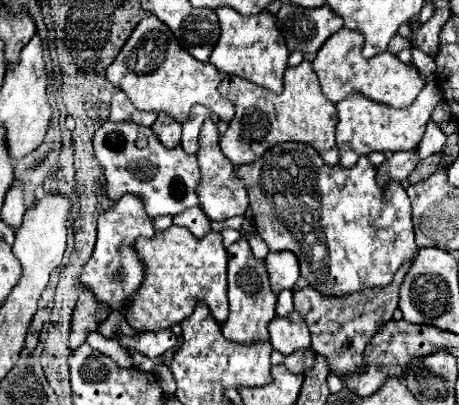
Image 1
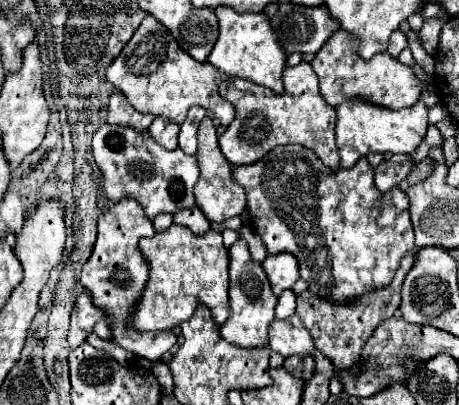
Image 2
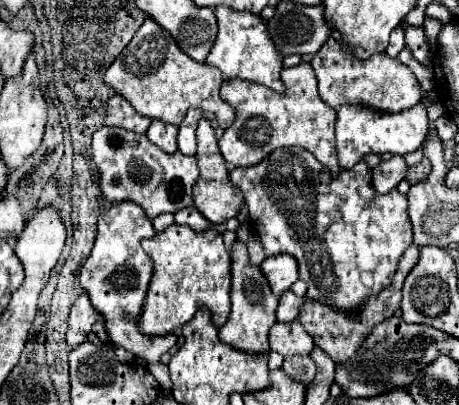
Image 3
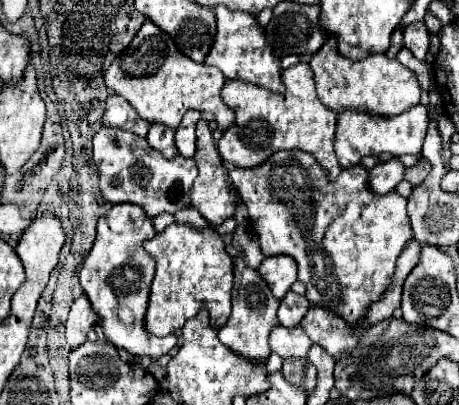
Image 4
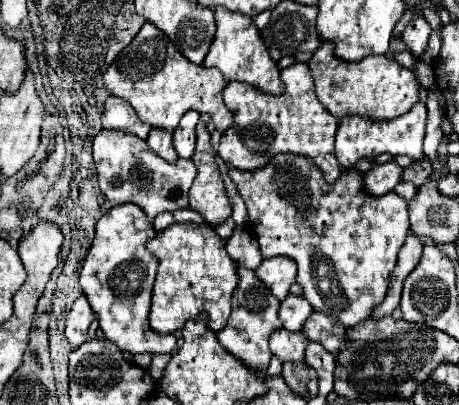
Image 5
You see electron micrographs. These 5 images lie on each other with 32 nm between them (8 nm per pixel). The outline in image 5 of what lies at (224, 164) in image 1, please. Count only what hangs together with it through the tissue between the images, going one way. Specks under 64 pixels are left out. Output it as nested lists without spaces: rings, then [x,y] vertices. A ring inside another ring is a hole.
[[[204,120],[198,122],[196,128],[196,150],[192,154],[192,162],[196,164],[196,180],[190,188],[190,208],[202,214],[202,218],[210,226],[222,224],[232,216],[232,206],[228,196],[224,194],[222,174],[214,160],[214,148],[210,144],[210,132],[204,128]]]

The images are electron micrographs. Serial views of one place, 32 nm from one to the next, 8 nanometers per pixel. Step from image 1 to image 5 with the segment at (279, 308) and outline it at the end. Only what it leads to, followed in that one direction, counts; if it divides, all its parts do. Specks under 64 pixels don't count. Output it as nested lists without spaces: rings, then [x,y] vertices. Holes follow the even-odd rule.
[[[288,294],[286,300],[280,304],[280,320],[284,328],[290,332],[302,332],[304,322],[308,320],[310,314],[312,314],[312,306],[302,296]]]

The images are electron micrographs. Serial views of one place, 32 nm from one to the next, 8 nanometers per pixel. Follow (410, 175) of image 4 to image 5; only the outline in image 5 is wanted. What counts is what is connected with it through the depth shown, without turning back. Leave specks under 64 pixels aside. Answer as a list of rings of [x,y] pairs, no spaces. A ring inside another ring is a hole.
[[[424,158],[424,160],[414,162],[414,164],[410,164],[408,168],[404,168],[404,170],[402,170],[402,180],[412,182],[412,184],[418,186],[418,184],[424,184],[430,174],[432,174],[432,164],[430,164],[428,158]]]

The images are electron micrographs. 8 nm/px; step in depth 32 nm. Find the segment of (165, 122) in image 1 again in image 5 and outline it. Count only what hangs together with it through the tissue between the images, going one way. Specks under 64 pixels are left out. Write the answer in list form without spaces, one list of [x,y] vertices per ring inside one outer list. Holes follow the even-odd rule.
[[[150,130],[150,136],[148,136],[146,142],[152,148],[152,152],[156,152],[162,160],[168,160],[168,162],[178,160],[176,150],[172,148],[172,132],[168,132],[168,130]]]

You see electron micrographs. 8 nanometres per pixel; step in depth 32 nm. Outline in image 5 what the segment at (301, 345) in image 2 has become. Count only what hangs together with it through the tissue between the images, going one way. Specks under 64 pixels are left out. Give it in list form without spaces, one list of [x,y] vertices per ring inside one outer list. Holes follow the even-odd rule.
[[[278,330],[270,338],[270,350],[282,362],[302,362],[308,338],[302,332]]]

